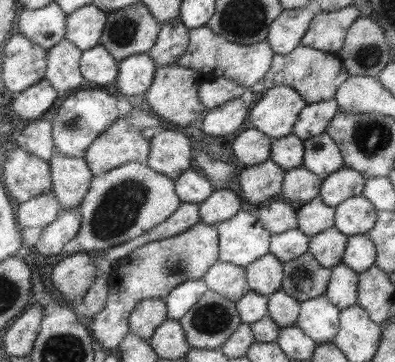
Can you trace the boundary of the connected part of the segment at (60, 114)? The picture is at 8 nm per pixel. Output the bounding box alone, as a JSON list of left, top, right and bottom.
[51,88,121,157]

